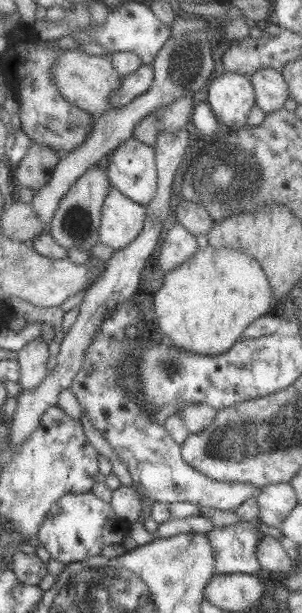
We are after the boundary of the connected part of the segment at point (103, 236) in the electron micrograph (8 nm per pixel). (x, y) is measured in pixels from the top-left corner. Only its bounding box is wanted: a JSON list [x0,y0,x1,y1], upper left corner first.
[100,187,147,251]

